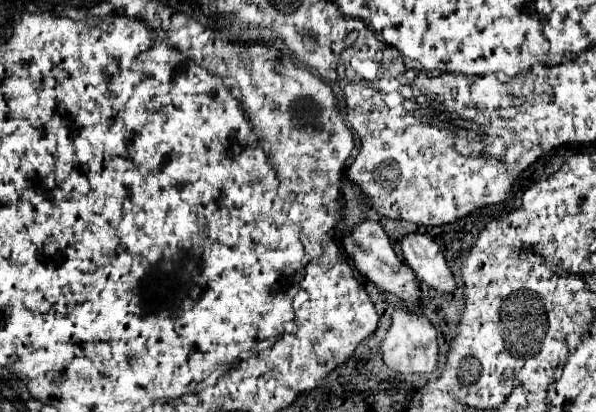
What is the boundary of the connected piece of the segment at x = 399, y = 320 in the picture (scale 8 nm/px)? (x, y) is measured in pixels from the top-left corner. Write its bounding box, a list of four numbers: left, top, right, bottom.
[381,305,439,375]

